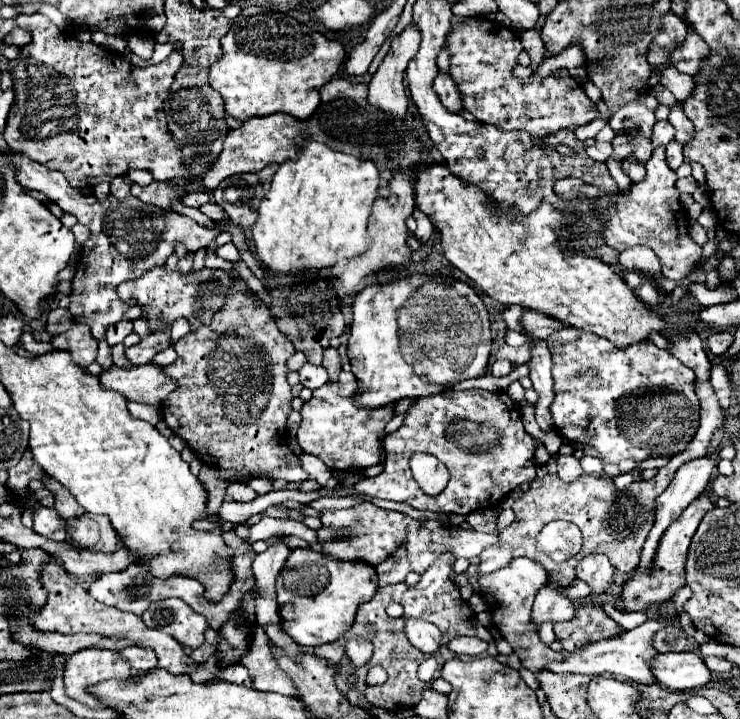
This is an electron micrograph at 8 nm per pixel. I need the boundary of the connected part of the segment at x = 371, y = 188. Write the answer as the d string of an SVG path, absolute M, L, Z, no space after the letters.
M305 142L297 160L283 162L273 176L267 196L259 204L259 218L253 224L251 238L255 252L273 274L295 274L301 270L331 268L343 258L359 256L367 250L367 220L377 198L379 170L371 160L335 152L321 142Z

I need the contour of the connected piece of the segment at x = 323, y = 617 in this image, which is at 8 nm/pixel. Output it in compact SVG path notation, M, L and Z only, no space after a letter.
M311 548L291 552L277 578L277 600L283 630L299 646L321 646L339 640L355 620L355 612L377 592L375 568L359 560L327 558Z

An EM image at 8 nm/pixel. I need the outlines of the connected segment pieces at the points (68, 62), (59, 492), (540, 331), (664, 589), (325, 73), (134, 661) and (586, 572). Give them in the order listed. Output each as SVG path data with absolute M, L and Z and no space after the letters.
M71 36L71 42L67 42L67 50L63 50L63 54L51 54L51 58L43 58L43 62L35 62L35 58L31 58L31 66L27 66L27 82L23 82L23 90L13 90L15 92L15 102L9 110L9 118L7 118L7 128L5 128L5 142L15 150L21 152L25 156L29 156L31 160L51 168L51 170L59 170L65 174L67 182L75 188L87 188L87 186L95 186L99 182L111 182L115 176L125 174L129 168L139 168L139 170L149 170L153 174L153 180L159 182L167 182L175 176L181 178L189 178L189 168L181 162L181 148L175 142L175 138L171 136L169 128L167 128L167 118L163 112L163 100L169 96L169 86L173 82L175 72L181 68L183 56L181 52L173 50L171 56L167 60L163 60L157 66L147 66L147 68L137 68L133 62L129 62L123 54L105 50L93 42L79 42Z
M45 476L43 484L55 496L55 510L59 512L59 516L63 516L67 520L67 518L85 514L85 510L79 506L79 502L75 502L75 498L71 498L71 492L65 486L61 486L59 482L55 482L55 478Z
M525 310L521 314L519 324L521 324L523 332L527 336L533 336L533 338L549 338L549 334L563 328L563 324L559 320L553 320L549 316L543 316L543 314L537 314L537 312L531 312L531 310Z
M703 492L701 496L697 496L689 508L683 512L681 518L677 518L663 534L657 554L655 554L655 564L653 564L653 572L651 574L639 574L635 572L635 576L631 580L625 582L623 586L623 594L619 600L619 608L625 612L635 612L635 610L645 610L651 604L661 604L663 600L671 598L681 586L685 586L685 558L687 558L687 550L691 544L691 538L701 522L701 518L713 508L711 498Z
M289 4L281 6L251 6L243 10L235 20L227 36L221 40L223 56L209 70L209 84L225 98L225 110L229 116L245 122L253 116L267 116L275 112L291 114L293 118L307 120L315 108L319 106L319 90L325 86L335 74L339 74L345 48L325 38L313 24L307 22L309 14L299 12L299 8L291 8Z
M129 646L129 648L121 650L121 656L131 664L131 668L135 668L139 672L147 672L147 670L157 668L157 656L153 650Z
M589 554L577 566L577 578L583 580L593 590L593 594L609 592L613 584L613 572L615 568L603 554Z

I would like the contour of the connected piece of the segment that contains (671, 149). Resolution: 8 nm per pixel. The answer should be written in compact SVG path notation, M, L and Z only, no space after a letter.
M673 140L673 142L667 144L665 150L667 150L667 164L669 164L669 168L671 170L677 170L683 164L683 160L685 160L683 158L683 146Z

